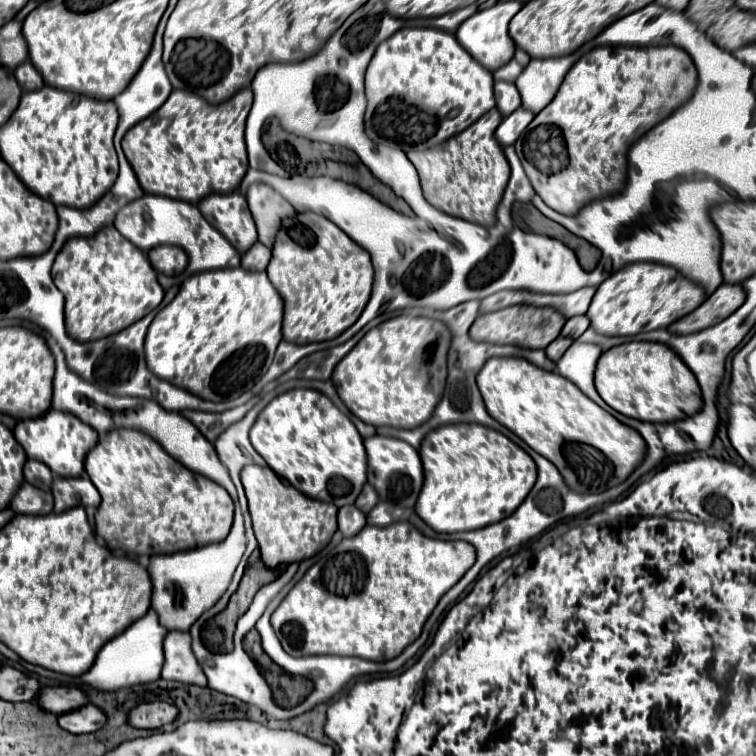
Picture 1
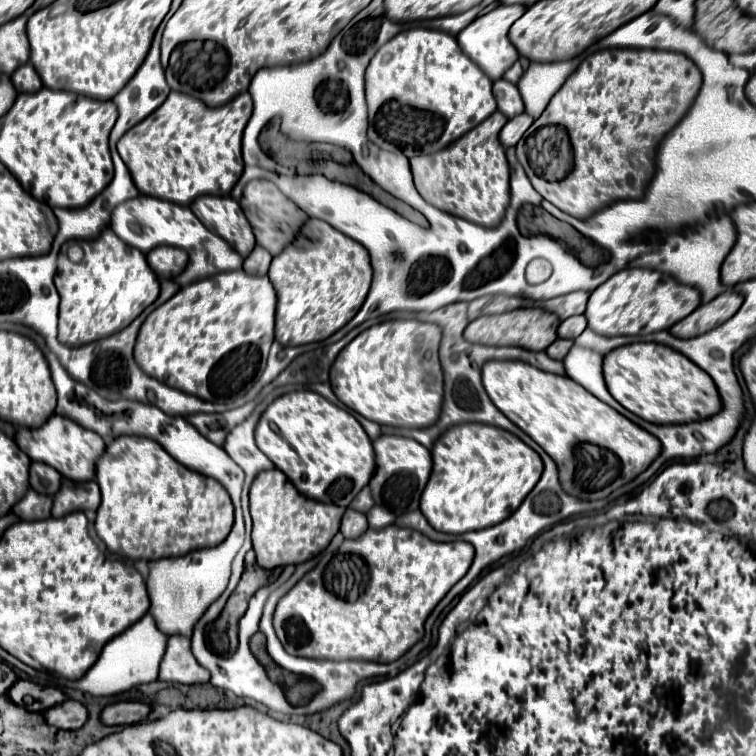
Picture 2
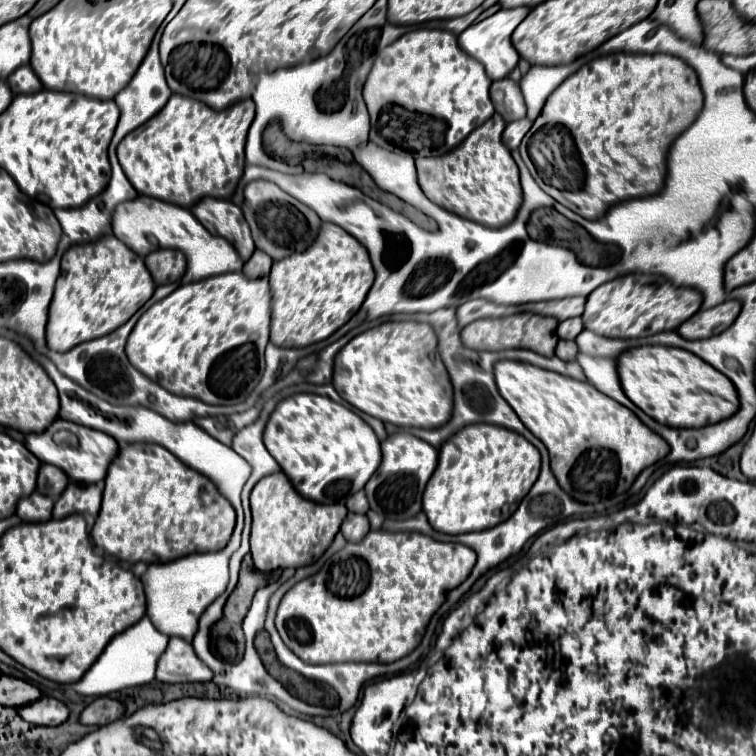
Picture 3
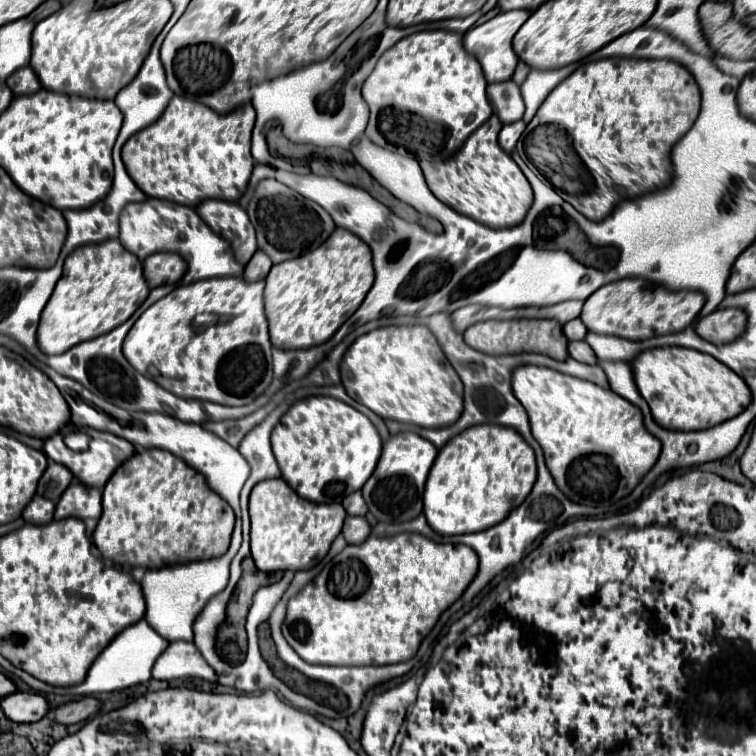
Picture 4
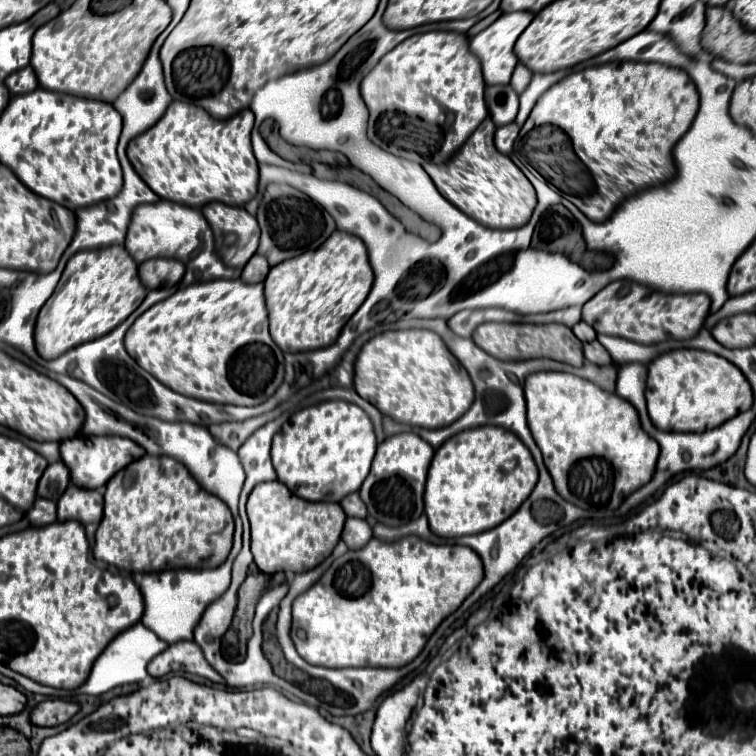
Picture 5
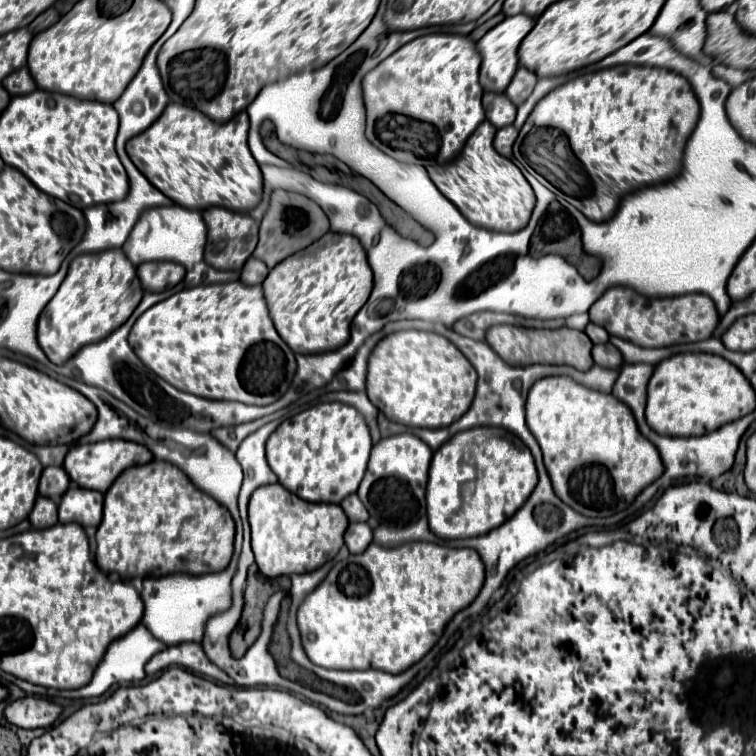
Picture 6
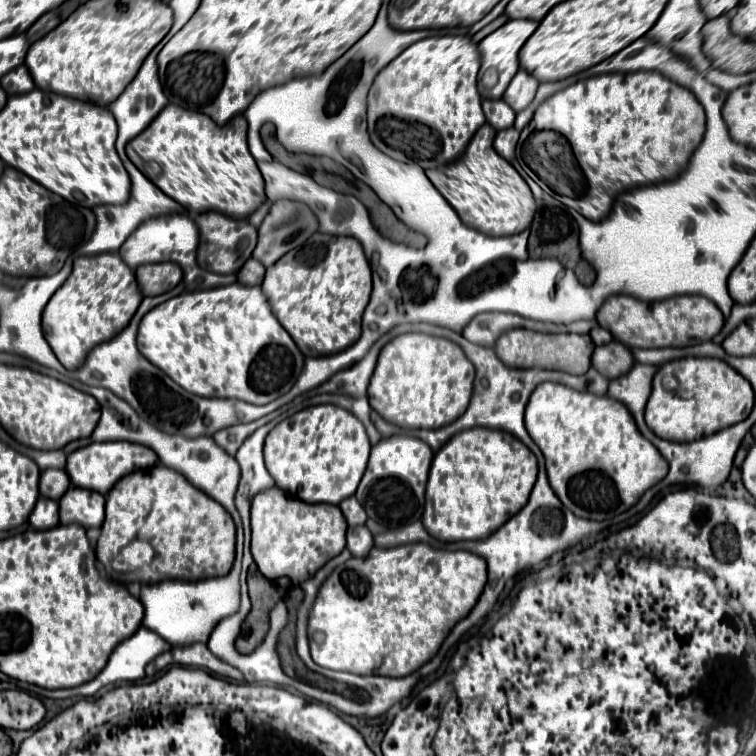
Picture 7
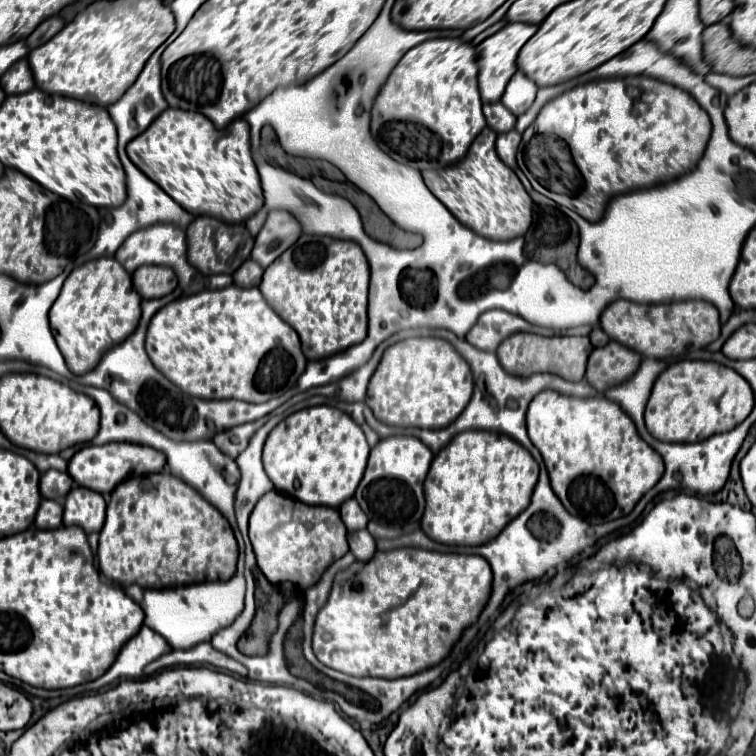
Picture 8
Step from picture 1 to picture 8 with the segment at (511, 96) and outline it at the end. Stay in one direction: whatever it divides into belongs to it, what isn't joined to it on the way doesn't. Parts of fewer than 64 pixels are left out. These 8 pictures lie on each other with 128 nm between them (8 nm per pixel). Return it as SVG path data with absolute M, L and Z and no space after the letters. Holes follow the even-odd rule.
M494 102L494 104L484 104L484 116L488 120L488 126L496 132L496 134L502 134L502 132L510 132L516 124L516 116L510 114L502 102Z

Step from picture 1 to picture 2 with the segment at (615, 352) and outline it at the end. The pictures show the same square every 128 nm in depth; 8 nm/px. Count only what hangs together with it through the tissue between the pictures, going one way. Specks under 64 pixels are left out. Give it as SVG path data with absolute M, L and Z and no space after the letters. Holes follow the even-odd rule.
M636 342L612 350L604 358L604 378L610 394L624 408L654 424L698 422L718 414L722 408L722 398L710 374L664 344Z

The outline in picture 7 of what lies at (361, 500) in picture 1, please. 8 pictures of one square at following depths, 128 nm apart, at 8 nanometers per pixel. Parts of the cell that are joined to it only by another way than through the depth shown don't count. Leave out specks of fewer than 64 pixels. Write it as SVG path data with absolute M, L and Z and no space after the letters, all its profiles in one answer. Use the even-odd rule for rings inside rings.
M354 496L342 500L340 510L342 510L348 526L362 526L366 522L366 512L364 512L364 508L358 504L358 500Z

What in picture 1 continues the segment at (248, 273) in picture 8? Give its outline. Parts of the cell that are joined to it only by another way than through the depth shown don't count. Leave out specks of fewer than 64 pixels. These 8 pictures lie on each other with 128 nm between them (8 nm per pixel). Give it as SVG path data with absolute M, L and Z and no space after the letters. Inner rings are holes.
M256 242L246 254L242 254L242 268L262 272L262 270L266 270L266 266L270 262L270 256L272 256L270 248L266 248L264 244Z

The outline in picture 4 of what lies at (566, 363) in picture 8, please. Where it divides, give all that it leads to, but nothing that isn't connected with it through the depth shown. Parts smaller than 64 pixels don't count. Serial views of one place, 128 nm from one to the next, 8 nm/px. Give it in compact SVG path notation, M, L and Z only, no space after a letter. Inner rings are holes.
M488 320L488 322L478 322L470 326L464 332L466 344L472 348L484 352L484 354L520 354L520 352L536 352L550 356L554 360L566 360L568 358L568 338L562 332L562 324L556 320Z

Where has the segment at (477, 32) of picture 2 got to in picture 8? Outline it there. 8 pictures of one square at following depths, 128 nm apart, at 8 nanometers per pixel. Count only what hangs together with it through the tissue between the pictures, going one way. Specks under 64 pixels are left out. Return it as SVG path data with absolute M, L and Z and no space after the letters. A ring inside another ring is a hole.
M514 22L514 24L506 24L500 32L496 32L494 36L486 38L482 44L476 46L476 56L478 56L478 84L480 84L480 96L482 102L500 102L506 84L510 82L510 78L516 72L516 56L520 52L520 48L536 34L538 26L532 24L522 24L522 22Z

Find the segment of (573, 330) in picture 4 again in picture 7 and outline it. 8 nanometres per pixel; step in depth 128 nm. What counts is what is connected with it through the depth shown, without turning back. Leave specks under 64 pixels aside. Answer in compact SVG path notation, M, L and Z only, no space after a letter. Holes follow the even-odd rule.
M594 326L594 328L590 330L590 336L592 336L592 340L594 340L594 344L596 344L596 346L602 346L602 344L612 342L610 332L606 332L606 330L604 330L604 328L600 328L600 326Z

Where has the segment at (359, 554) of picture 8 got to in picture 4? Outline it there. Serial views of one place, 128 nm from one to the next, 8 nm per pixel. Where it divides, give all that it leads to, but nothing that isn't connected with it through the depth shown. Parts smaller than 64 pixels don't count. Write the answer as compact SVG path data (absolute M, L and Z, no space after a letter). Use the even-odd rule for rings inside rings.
M348 516L342 528L342 536L348 544L362 544L370 534L370 524L364 516Z

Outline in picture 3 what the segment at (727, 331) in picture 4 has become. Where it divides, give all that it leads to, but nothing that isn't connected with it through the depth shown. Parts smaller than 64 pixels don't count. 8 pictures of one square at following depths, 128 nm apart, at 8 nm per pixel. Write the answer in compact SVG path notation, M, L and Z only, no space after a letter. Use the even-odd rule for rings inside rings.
M726 300L710 310L696 312L690 320L686 320L678 328L678 334L690 340L718 336L722 330L730 328L730 324L738 318L738 312L740 312L740 304L736 300Z

